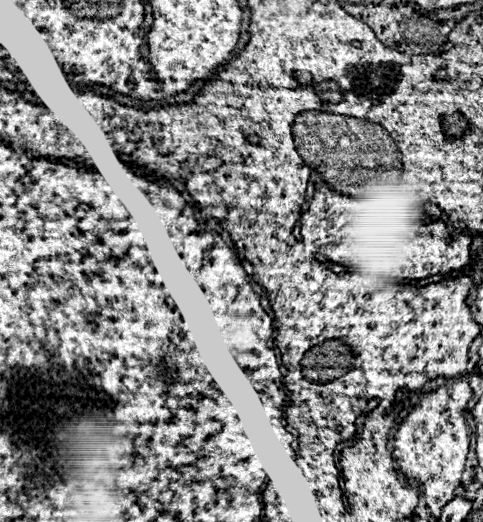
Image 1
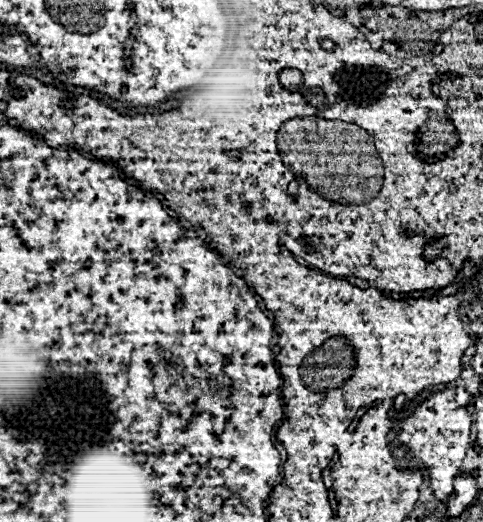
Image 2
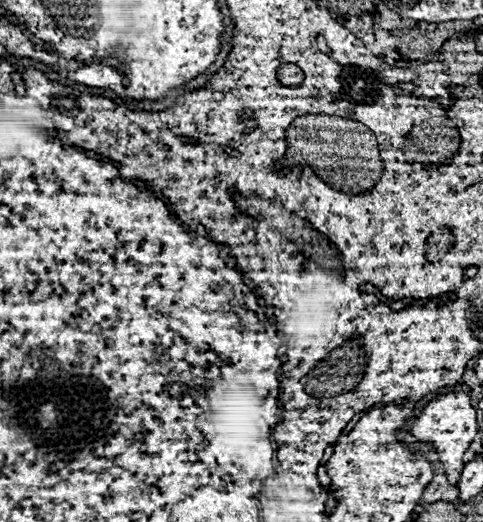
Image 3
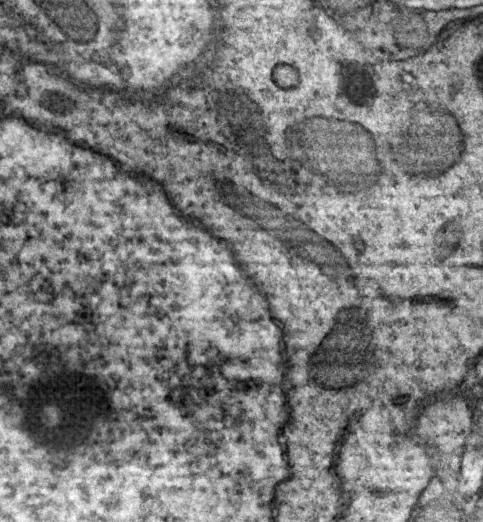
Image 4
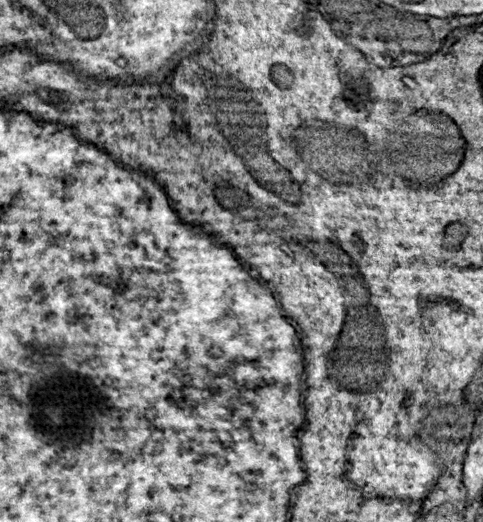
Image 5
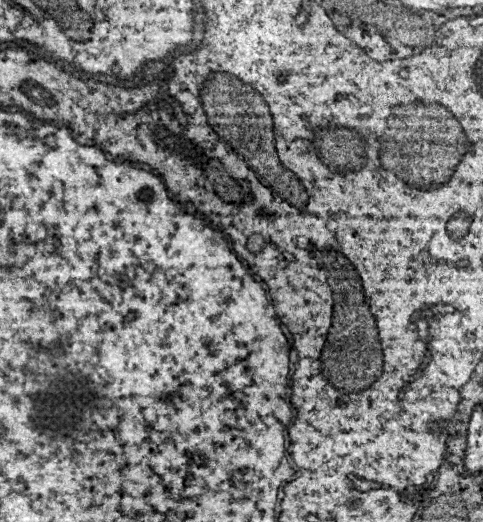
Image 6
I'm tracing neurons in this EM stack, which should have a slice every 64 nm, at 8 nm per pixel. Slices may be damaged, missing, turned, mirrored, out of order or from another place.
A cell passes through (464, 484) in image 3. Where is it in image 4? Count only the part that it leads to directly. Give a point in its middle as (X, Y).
(473, 465)

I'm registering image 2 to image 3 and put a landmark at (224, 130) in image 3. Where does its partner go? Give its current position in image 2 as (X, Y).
(220, 130)

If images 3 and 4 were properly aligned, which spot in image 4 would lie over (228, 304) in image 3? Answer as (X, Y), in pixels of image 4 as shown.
(225, 296)

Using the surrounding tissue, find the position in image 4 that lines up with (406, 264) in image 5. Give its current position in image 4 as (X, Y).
(404, 264)

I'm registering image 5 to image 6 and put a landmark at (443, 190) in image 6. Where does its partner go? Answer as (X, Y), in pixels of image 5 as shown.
(441, 196)

